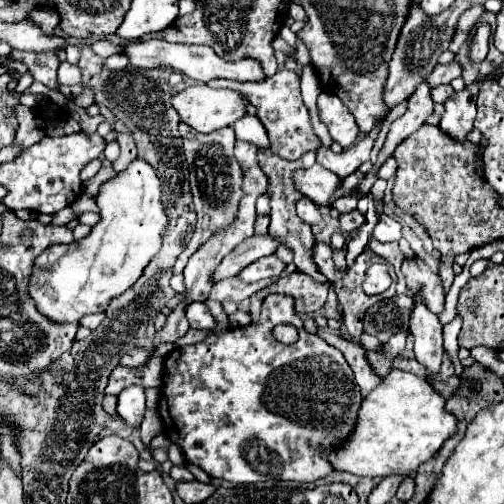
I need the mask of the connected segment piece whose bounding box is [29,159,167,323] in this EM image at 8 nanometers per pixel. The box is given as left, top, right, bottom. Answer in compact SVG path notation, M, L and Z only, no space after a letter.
M135 159L127 171L107 181L99 189L97 205L101 209L101 223L93 227L91 235L71 245L51 245L39 259L35 259L33 275L29 281L29 295L35 299L39 311L55 323L79 321L85 315L105 311L109 301L125 293L143 273L153 255L161 249L161 239L167 225L167 213L161 207L161 183L155 171L143 159Z

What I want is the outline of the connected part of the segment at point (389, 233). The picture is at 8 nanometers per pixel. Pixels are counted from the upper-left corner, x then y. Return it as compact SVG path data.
M381 215L381 217L379 217L379 225L375 227L373 235L375 235L375 239L377 239L379 243L399 241L399 239L401 239L401 225L399 225L395 219L391 219L391 217L387 217L387 215Z

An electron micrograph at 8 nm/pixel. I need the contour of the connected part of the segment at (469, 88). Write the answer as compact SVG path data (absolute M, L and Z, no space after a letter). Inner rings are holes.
M481 81L465 85L463 91L455 91L443 105L445 113L441 117L441 131L451 135L457 141L465 141L467 133L473 129L475 121L475 97L479 93Z

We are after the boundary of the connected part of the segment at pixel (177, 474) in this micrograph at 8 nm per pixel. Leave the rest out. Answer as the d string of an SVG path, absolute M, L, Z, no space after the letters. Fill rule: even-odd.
M186 463L174 465L169 473L174 482L179 481L195 481L194 475L186 468Z

